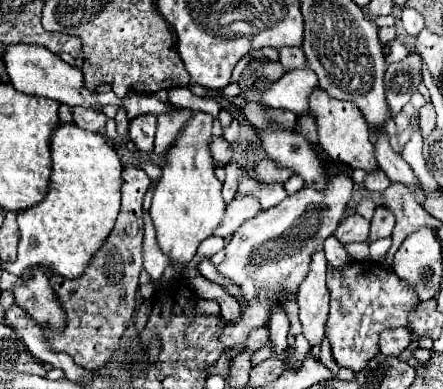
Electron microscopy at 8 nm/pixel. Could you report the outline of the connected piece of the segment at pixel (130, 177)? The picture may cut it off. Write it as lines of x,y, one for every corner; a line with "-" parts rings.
126,167
122,183
122,207
116,227
110,237
92,257
86,273
78,279
64,279
62,275
50,277
52,289
58,293
66,309
66,329
62,333
46,333
54,351
68,353
82,369
100,369
120,349
120,339
132,321
136,309
138,277
142,269
142,199
150,187
150,179
142,169

